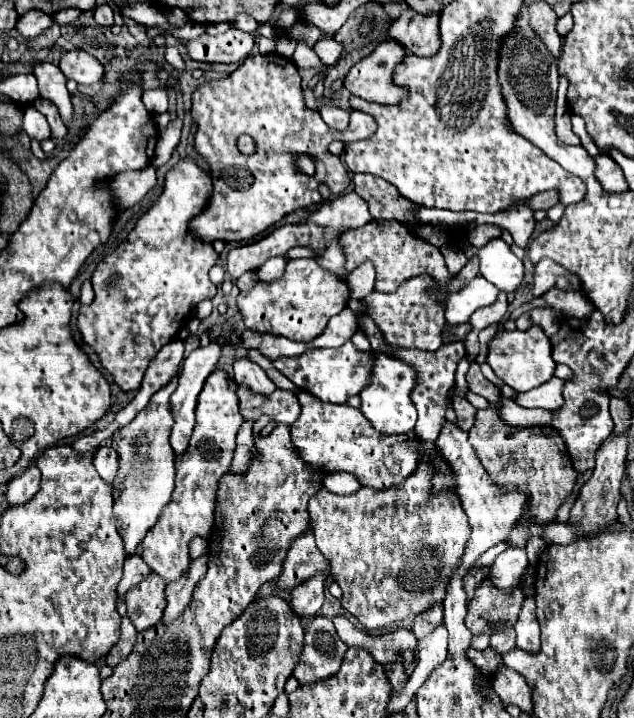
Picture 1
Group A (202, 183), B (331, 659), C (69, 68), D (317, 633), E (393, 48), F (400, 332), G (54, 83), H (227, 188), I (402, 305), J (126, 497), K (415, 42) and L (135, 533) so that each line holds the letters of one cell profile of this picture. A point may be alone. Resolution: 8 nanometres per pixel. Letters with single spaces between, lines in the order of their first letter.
A
B D
C
E
F I
G
H
J L
K

